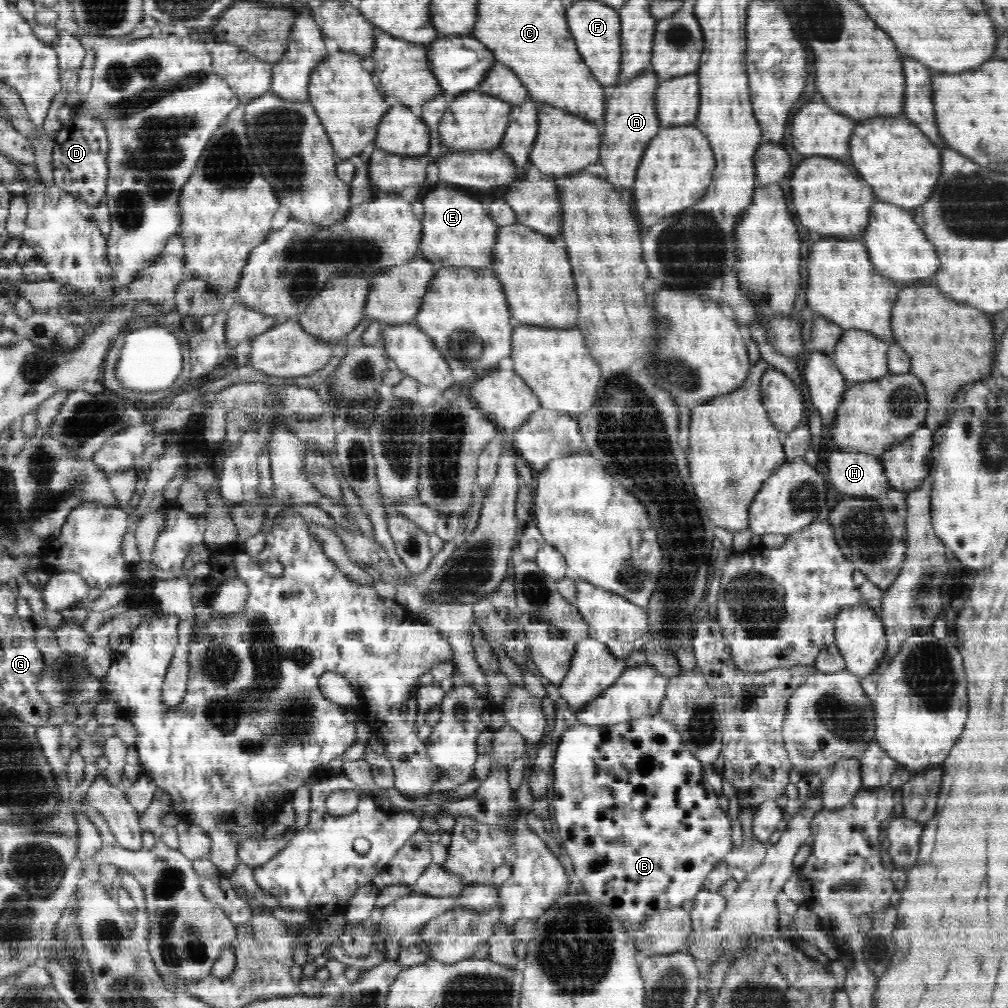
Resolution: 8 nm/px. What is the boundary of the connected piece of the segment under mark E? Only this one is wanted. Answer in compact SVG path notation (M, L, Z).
M439 184L433 191L426 194L421 200L424 206L424 236L420 249L422 249L423 258L429 259L437 264L437 267L471 267L483 268L490 267L495 262L496 236L499 235L499 225L488 216L488 210L484 208L482 202L476 198L470 198L467 194L454 192L453 186L444 186Z

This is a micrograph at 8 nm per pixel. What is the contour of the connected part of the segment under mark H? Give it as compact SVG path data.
M836 451L828 455L828 480L841 494L880 499L891 489L882 460L856 451Z

